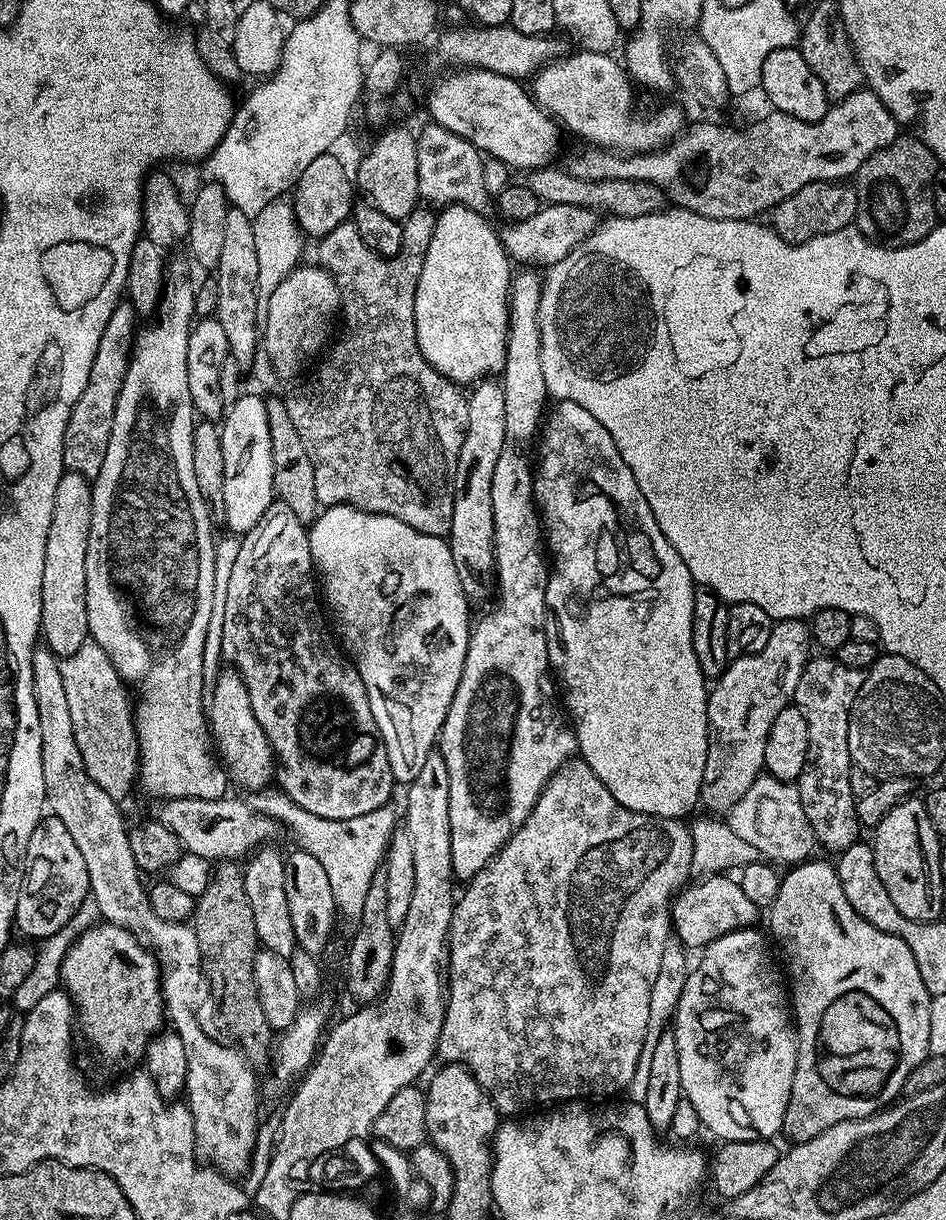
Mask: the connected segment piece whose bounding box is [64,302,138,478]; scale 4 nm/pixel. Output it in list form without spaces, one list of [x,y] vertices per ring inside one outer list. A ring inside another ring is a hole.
[[[131,303],[117,304],[106,330],[102,330],[102,342],[98,342],[98,354],[94,354],[94,366],[90,366],[90,378],[82,398],[74,402],[70,422],[64,435],[64,466],[69,472],[77,472],[95,478],[102,470],[102,458],[106,458],[106,446],[110,442],[110,430],[114,426],[114,406],[118,406],[118,394],[126,378],[128,361],[132,354],[134,337],[138,331],[138,313]]]

